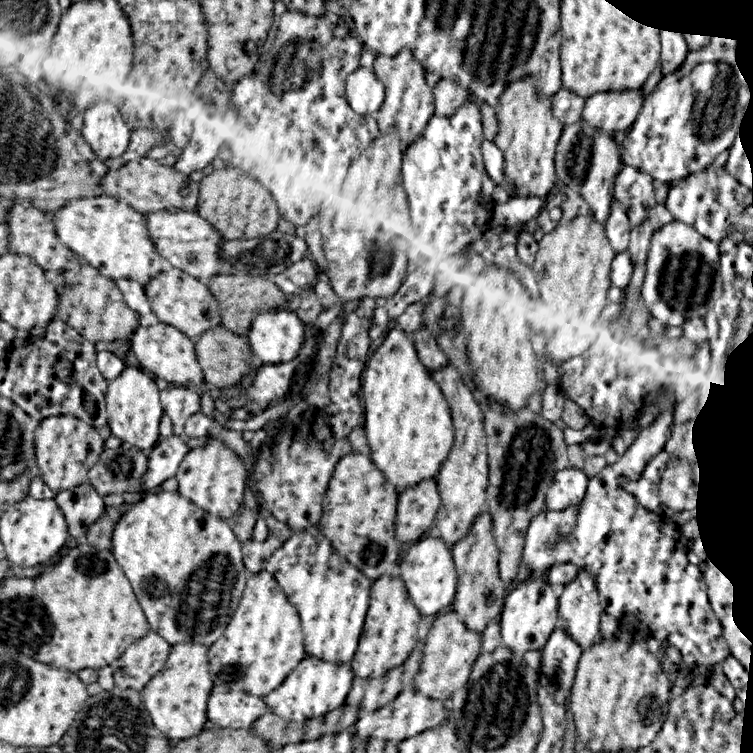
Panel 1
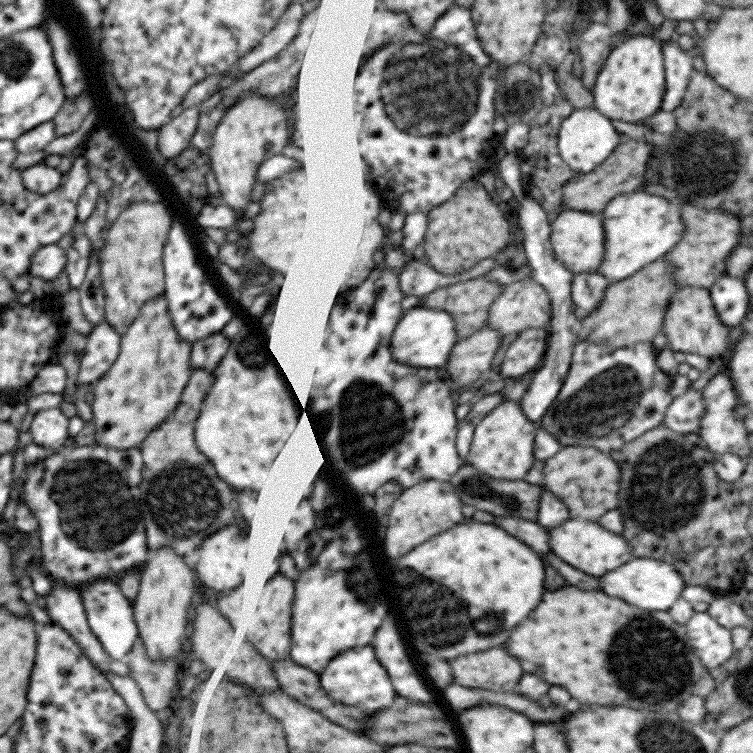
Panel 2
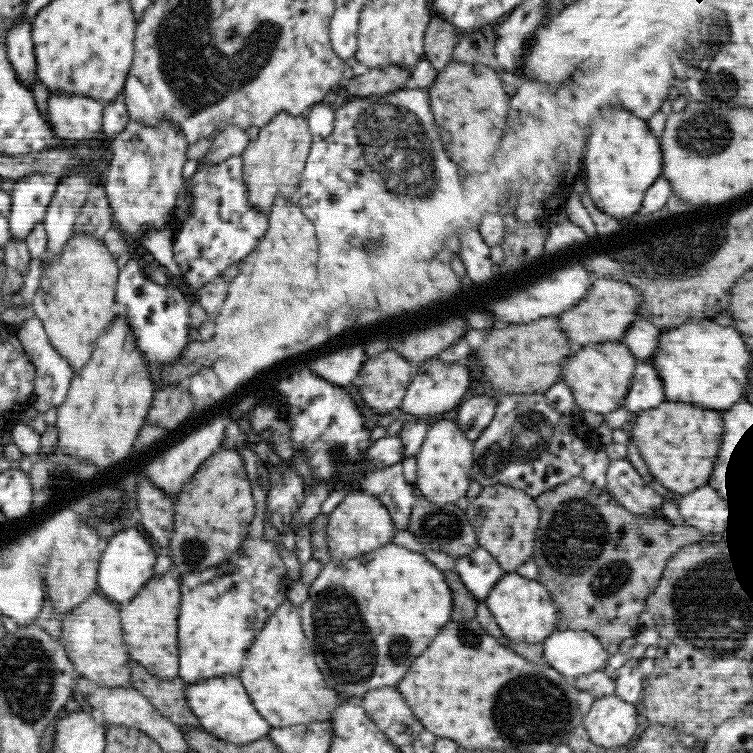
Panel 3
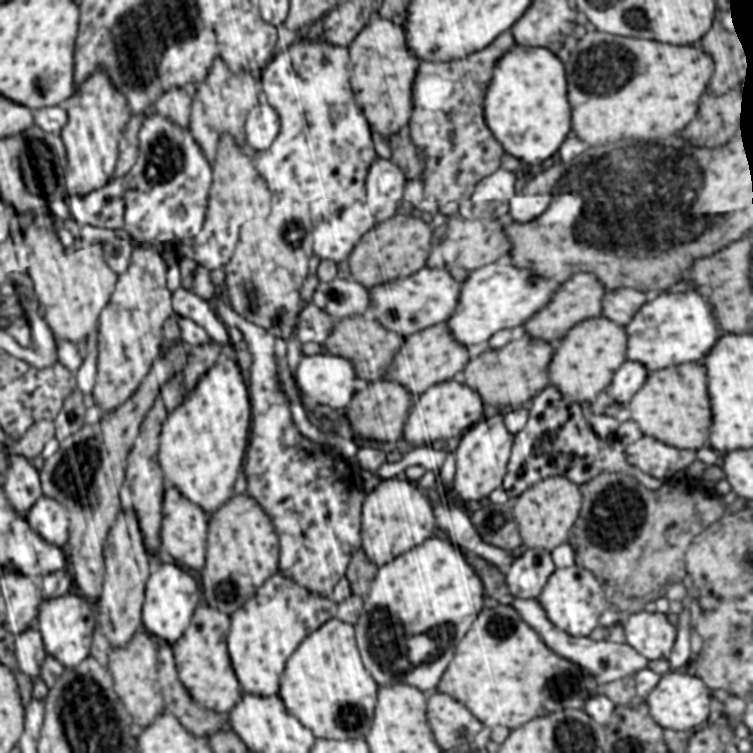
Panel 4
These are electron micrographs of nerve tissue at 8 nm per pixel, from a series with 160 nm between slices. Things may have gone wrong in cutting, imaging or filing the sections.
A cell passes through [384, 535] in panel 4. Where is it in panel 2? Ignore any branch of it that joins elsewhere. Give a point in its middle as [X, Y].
[425, 509]

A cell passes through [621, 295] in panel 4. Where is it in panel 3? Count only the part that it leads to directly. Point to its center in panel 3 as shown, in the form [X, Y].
[642, 338]

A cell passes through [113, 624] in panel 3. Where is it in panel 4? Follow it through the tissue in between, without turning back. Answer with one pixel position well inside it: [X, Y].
[134, 668]

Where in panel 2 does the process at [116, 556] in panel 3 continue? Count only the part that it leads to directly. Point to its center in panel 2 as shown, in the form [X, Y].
[225, 559]

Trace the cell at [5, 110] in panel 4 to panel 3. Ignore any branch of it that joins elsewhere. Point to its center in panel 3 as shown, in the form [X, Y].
[75, 118]

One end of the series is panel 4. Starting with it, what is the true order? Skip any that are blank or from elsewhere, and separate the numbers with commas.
4, 1, 3, 2

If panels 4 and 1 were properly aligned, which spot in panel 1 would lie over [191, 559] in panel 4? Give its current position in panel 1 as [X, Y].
[415, 526]

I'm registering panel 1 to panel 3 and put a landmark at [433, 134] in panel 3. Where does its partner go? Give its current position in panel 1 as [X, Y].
[257, 51]

